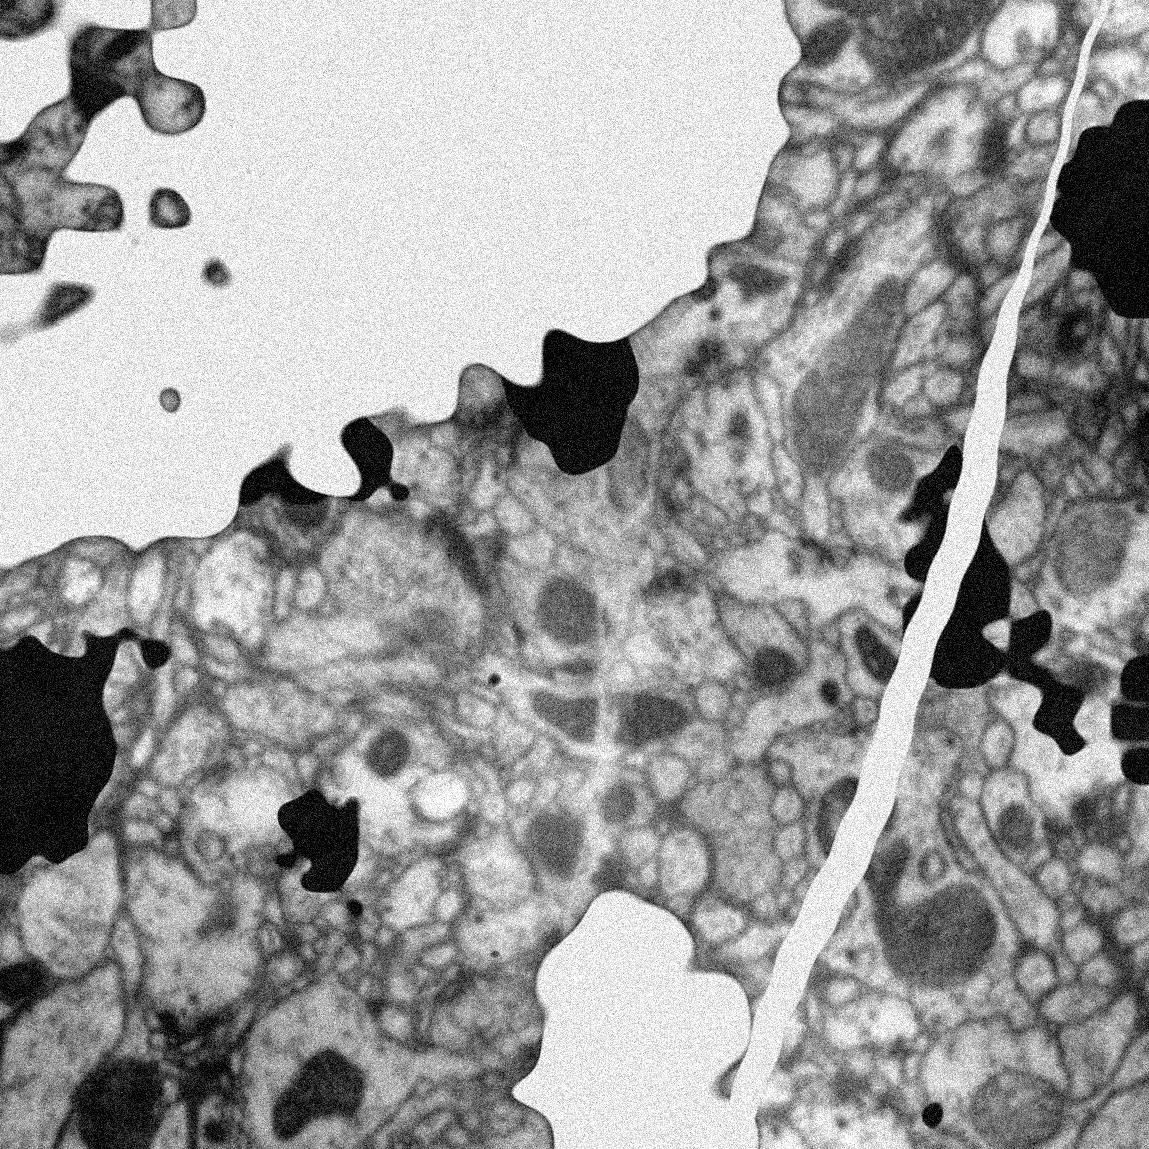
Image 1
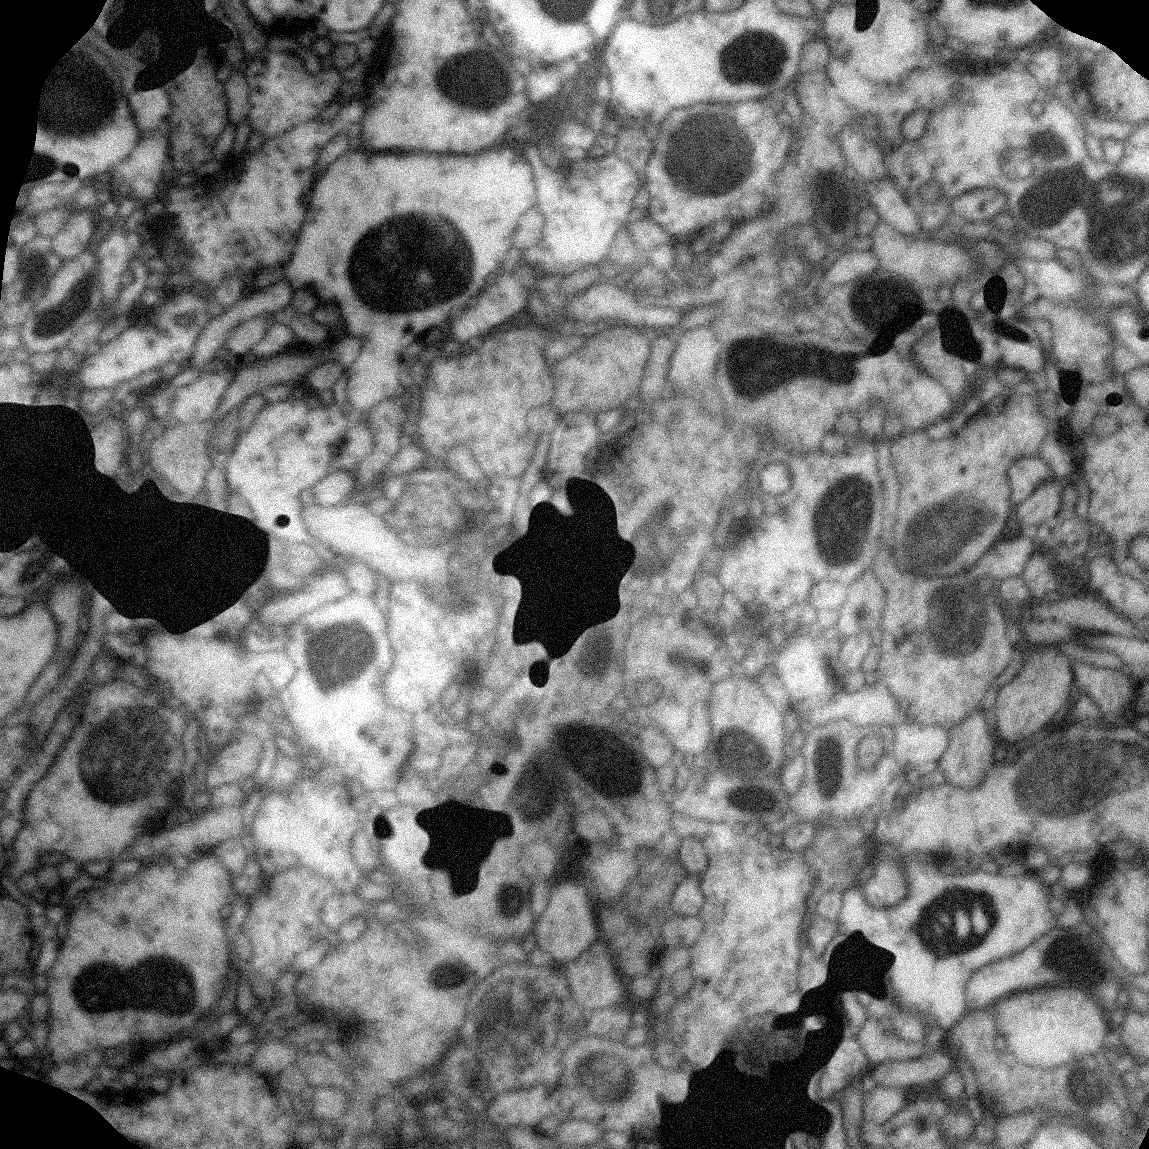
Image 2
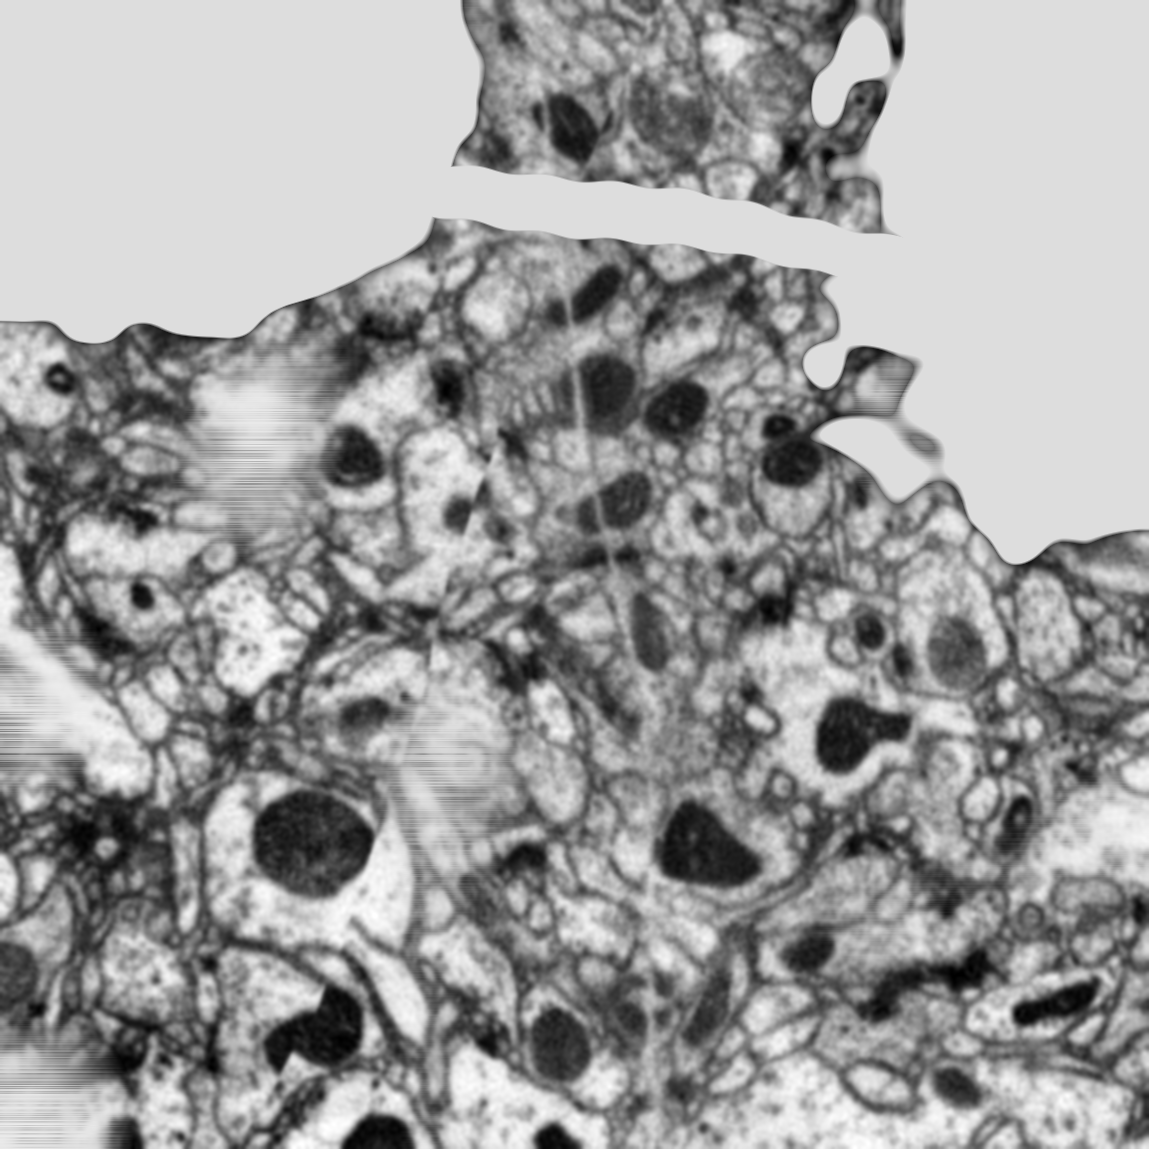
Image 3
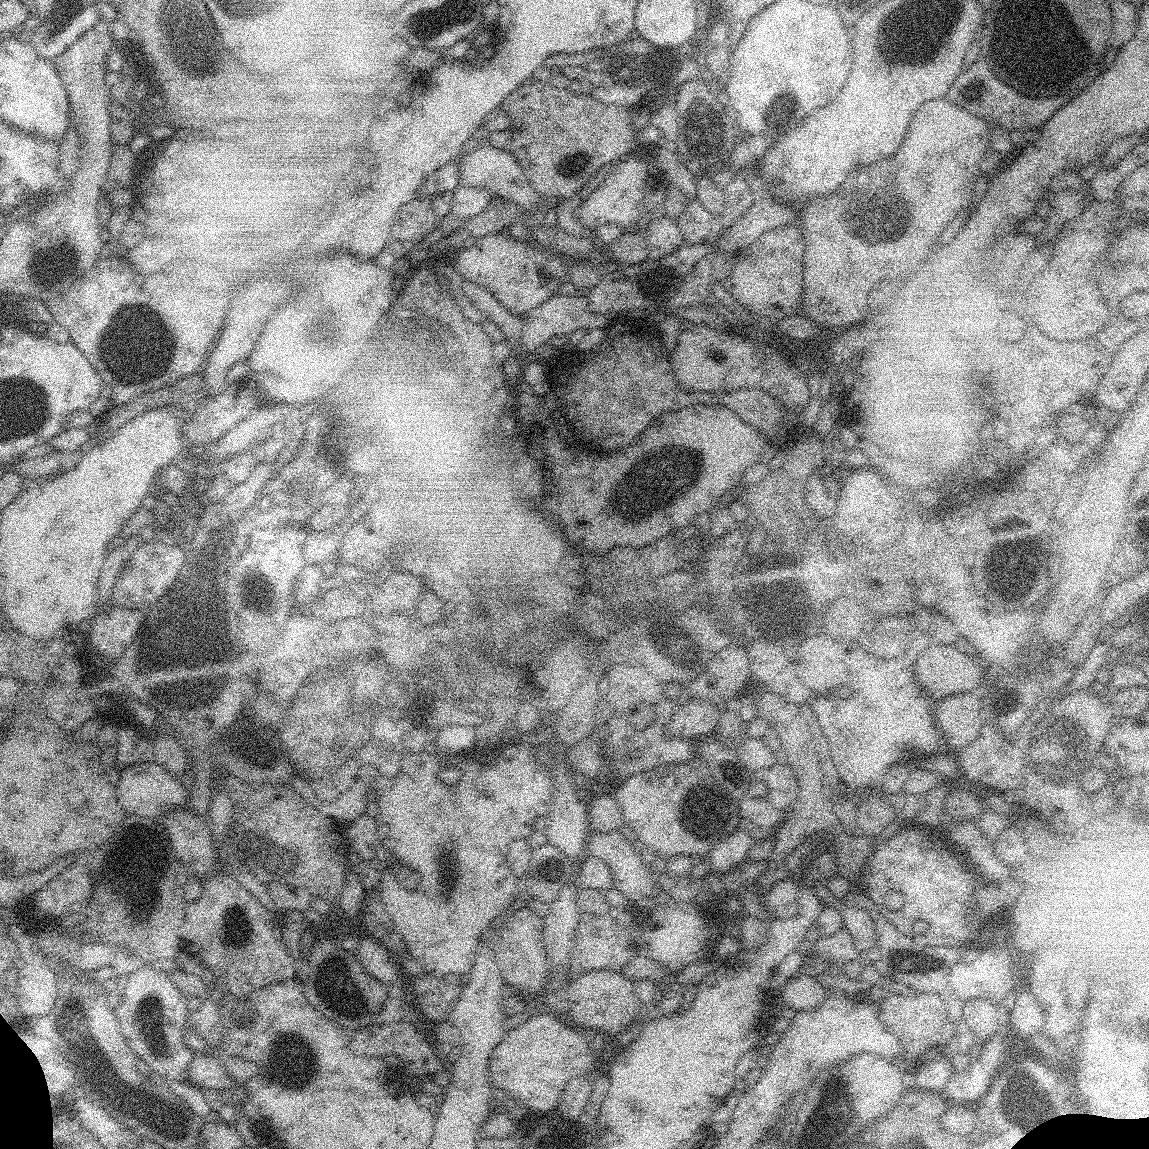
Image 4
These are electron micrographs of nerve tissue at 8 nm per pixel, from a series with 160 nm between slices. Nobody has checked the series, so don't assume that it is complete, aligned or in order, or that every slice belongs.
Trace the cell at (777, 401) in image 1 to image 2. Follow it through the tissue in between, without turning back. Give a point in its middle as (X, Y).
(944, 643)

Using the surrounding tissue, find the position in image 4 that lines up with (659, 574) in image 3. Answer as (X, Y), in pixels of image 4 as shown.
(583, 653)

